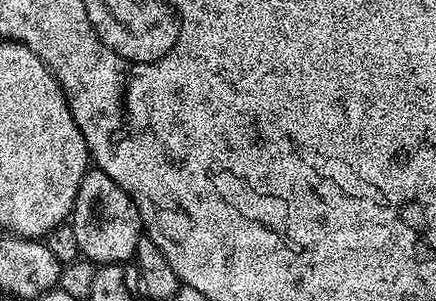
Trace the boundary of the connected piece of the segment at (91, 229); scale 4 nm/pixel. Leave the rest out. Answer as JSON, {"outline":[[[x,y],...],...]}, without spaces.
{"outline":[[[95,168],[82,176],[78,196],[72,205],[70,225],[74,228],[81,255],[93,264],[127,263],[135,255],[138,240],[142,237],[140,213],[130,196],[122,192],[106,172]]]}

